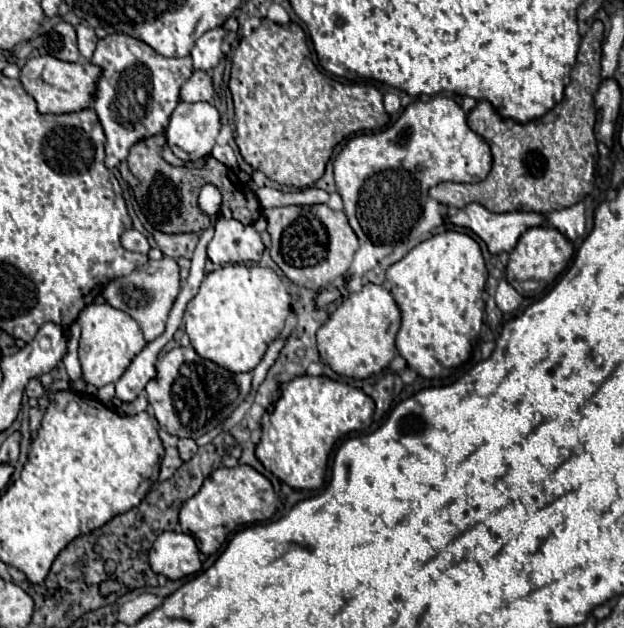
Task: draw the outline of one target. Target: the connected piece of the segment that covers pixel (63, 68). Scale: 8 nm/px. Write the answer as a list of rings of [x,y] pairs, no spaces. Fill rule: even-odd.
[[[51,55],[31,57],[27,65],[21,69],[21,83],[29,95],[39,105],[41,113],[75,113],[81,109],[89,109],[93,103],[93,95],[97,91],[97,81],[101,79],[101,67],[83,61],[83,63],[67,63],[59,61]]]

